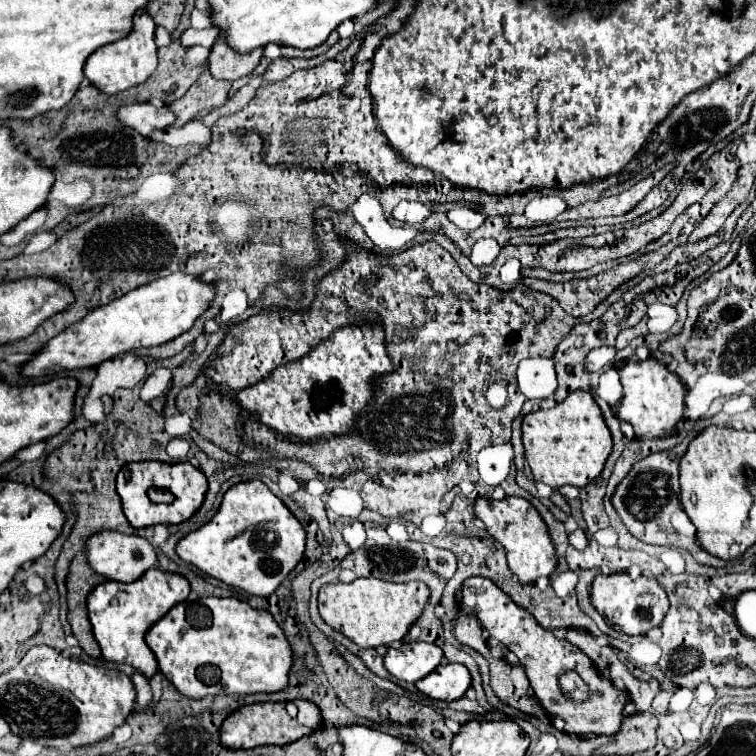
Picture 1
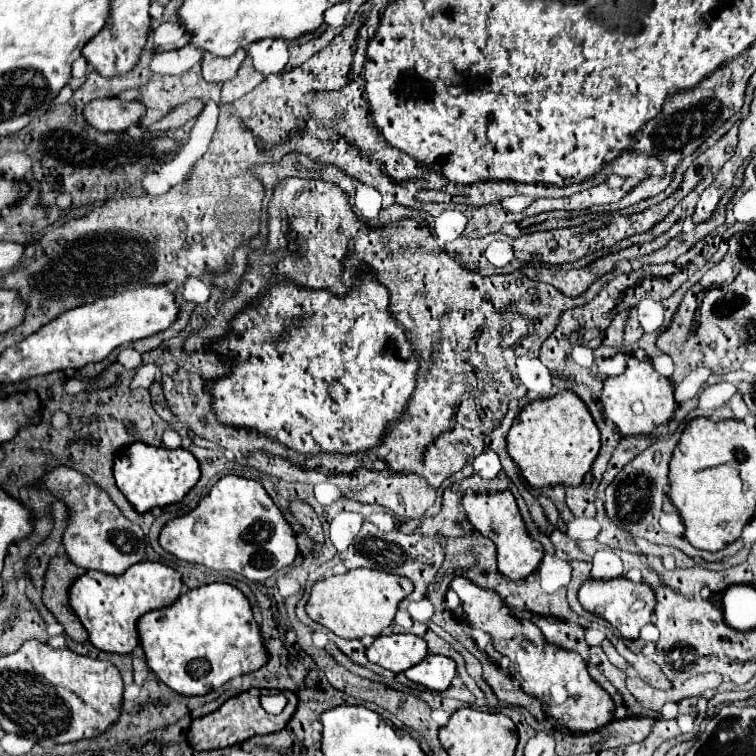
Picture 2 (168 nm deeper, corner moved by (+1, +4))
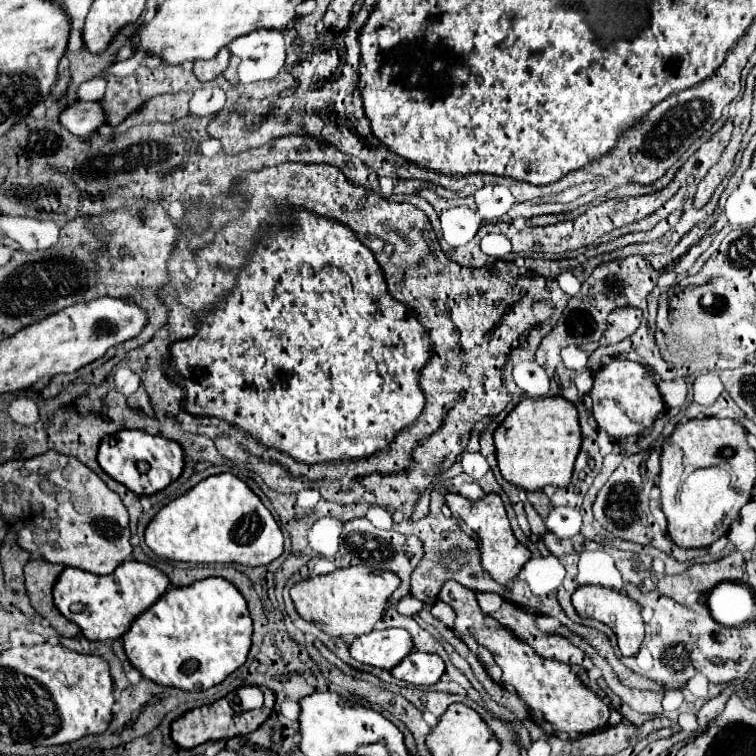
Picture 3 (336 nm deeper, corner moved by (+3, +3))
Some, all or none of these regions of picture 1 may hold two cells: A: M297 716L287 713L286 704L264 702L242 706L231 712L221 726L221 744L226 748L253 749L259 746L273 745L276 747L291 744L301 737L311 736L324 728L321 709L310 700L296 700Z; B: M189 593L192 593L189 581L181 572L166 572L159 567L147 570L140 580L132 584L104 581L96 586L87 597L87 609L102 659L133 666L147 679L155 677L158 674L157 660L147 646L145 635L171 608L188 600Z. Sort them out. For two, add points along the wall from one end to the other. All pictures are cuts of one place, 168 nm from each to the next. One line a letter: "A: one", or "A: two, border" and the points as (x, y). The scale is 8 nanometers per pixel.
A: one
B: one

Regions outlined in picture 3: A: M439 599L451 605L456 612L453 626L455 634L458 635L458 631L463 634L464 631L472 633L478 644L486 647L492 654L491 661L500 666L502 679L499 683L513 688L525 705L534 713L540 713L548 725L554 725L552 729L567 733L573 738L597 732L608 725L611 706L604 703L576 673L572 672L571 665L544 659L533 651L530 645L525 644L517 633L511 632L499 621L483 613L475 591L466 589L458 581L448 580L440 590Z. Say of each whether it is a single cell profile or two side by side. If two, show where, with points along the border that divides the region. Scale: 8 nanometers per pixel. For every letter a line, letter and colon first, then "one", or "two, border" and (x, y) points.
A: one

